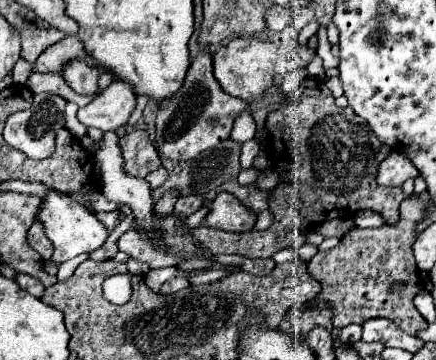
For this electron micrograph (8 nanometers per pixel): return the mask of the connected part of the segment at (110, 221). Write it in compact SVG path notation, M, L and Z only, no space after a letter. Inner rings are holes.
M112 211L112 212L100 212L95 214L97 219L106 227L108 233L110 234L115 226L117 225L117 220L121 214L121 211Z

